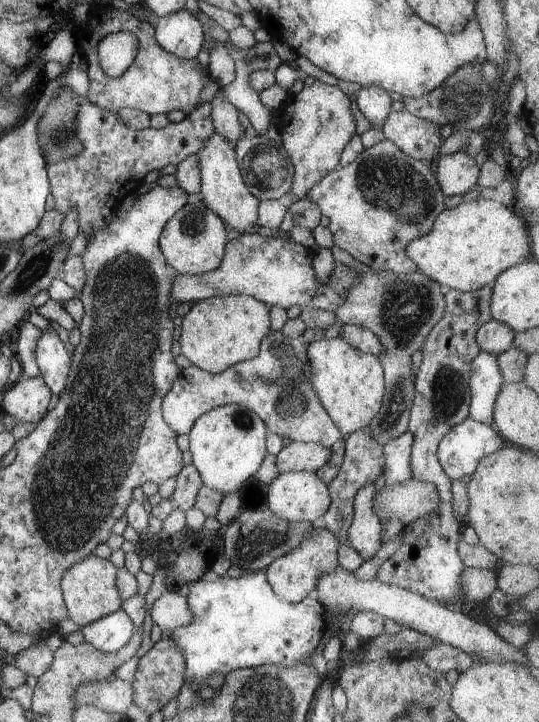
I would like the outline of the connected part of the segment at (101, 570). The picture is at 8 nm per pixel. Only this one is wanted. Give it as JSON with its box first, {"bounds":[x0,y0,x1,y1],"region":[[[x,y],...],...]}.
{"bounds":[61,554,122,626],"region":[[[92,554],[78,564],[71,566],[63,574],[61,589],[67,608],[67,616],[78,626],[86,626],[121,608],[122,600],[116,586],[118,569],[109,559]]]}

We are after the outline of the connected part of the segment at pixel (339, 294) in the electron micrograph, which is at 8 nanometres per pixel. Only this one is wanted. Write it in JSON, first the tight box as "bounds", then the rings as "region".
{"bounds":[171,232,359,312],"region":[[[246,232],[225,244],[225,253],[217,269],[201,275],[175,274],[171,295],[180,302],[196,302],[222,295],[248,295],[269,307],[278,305],[289,309],[298,305],[302,309],[308,307],[335,312],[358,280],[359,272],[356,269],[335,261],[330,278],[321,283],[315,275],[313,252],[309,248],[290,237],[265,237]]]}

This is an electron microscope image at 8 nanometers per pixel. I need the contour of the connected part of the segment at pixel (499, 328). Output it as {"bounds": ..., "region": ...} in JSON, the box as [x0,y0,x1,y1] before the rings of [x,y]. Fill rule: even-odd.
{"bounds":[475,318,515,356],"region":[[[491,318],[480,326],[475,339],[481,351],[498,356],[513,347],[515,334],[507,324]]]}

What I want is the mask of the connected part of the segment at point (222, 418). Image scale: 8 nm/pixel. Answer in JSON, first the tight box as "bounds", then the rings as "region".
{"bounds":[189,405,267,495],"region":[[[242,405],[216,407],[198,417],[189,436],[192,465],[208,488],[223,495],[250,490],[267,452],[267,426],[253,410]]]}

